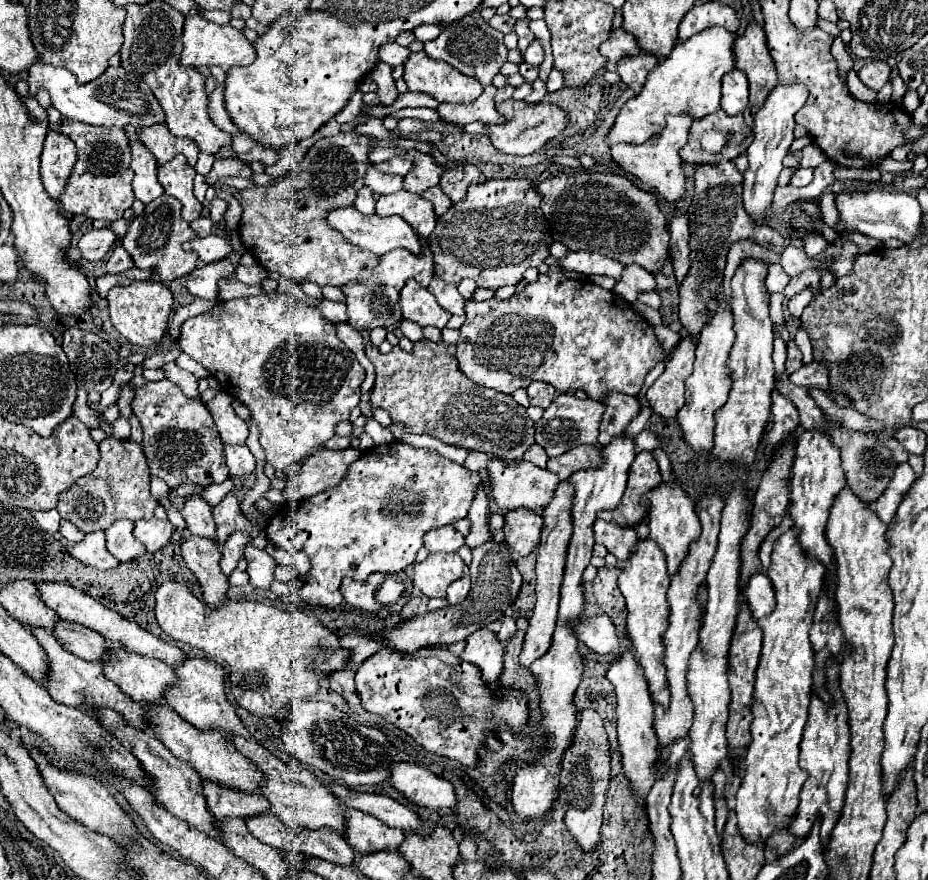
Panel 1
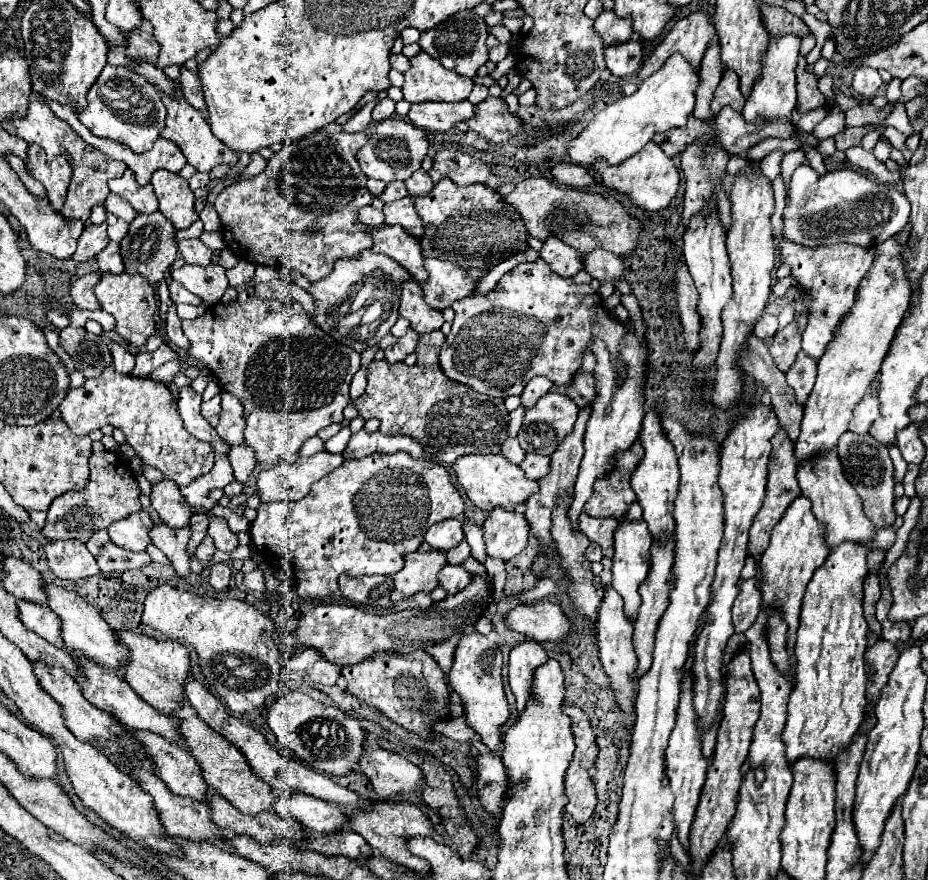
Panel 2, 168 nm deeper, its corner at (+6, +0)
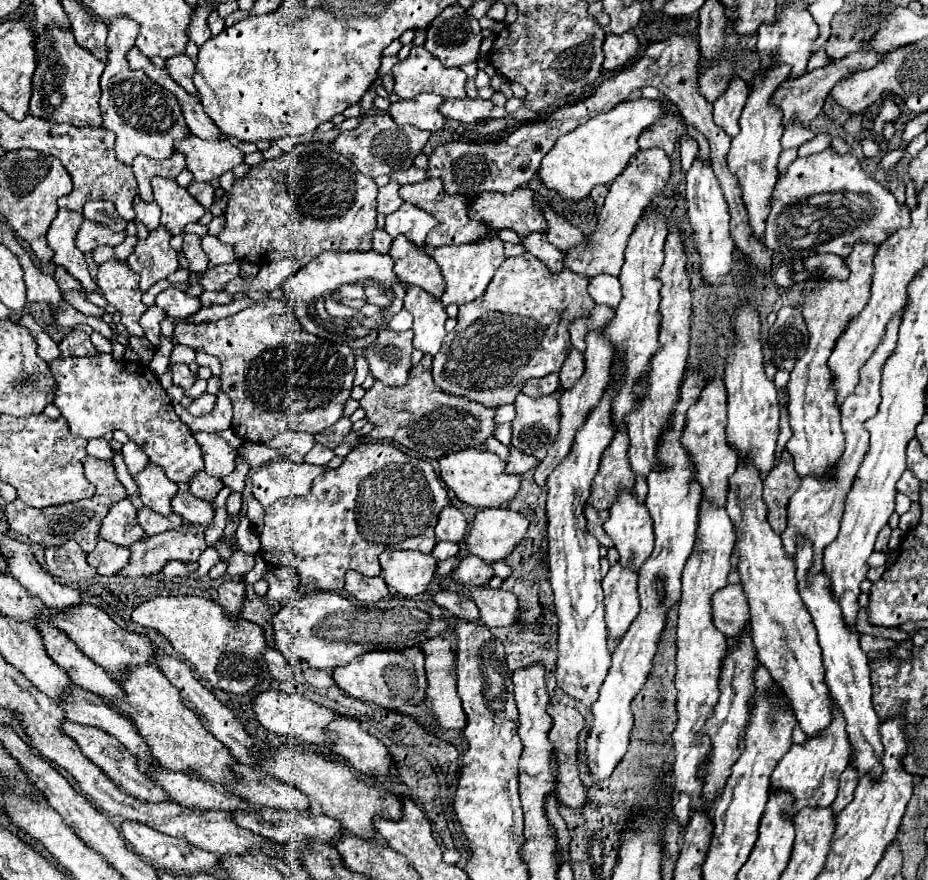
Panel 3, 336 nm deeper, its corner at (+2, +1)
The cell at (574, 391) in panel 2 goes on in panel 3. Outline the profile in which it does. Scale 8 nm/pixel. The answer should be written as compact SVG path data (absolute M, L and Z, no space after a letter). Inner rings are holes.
M571 346L565 356L565 362L561 366L561 372L559 372L561 386L571 388L581 378L581 374L583 374L583 354Z

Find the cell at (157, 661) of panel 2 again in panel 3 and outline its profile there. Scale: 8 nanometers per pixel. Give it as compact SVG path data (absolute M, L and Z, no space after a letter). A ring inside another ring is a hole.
M81 602L69 610L49 610L49 616L43 618L49 620L55 628L59 628L63 634L67 634L77 644L77 648L85 656L89 656L97 666L105 668L105 672L117 674L129 664L145 664L151 662L155 656L155 646L151 644L151 640L141 634L129 634L121 630L103 610L91 604Z

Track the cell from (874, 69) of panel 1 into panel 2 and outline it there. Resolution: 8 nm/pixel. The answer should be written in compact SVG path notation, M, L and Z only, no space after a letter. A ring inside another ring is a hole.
M859 67L853 77L853 89L865 97L873 97L881 87L881 75L871 67Z

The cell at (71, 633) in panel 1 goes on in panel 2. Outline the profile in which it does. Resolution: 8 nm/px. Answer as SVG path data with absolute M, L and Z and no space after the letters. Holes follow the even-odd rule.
M17 601L17 605L19 605L19 619L23 621L23 625L27 629L37 633L39 637L49 641L51 645L55 645L59 649L63 647L61 619L53 611L49 611L43 605L29 603L29 601Z

